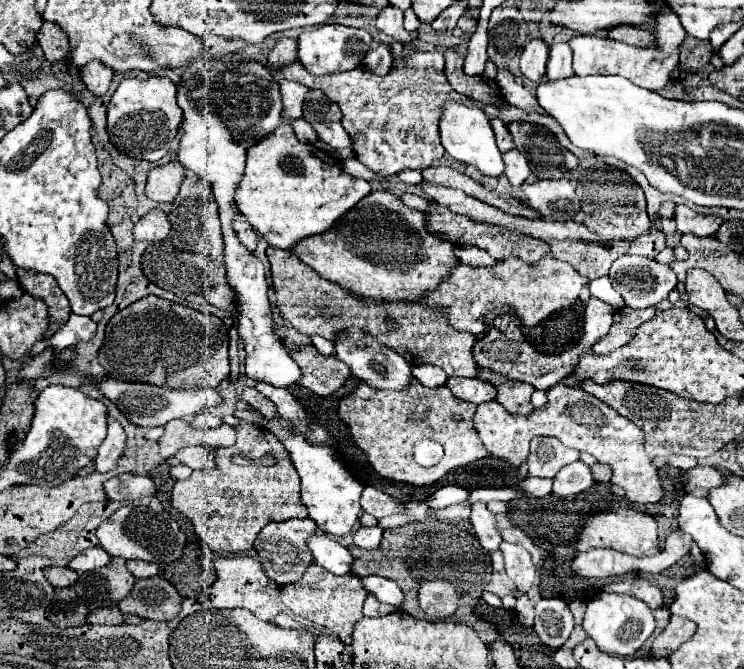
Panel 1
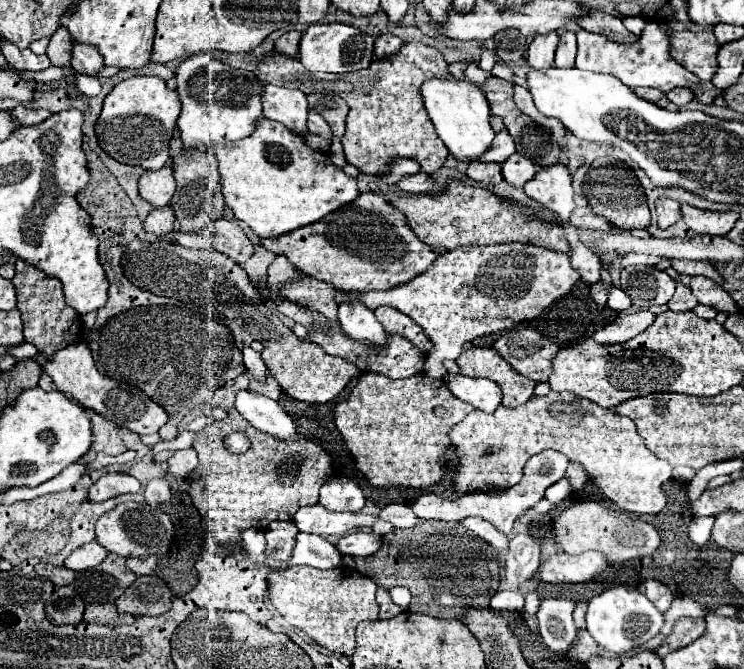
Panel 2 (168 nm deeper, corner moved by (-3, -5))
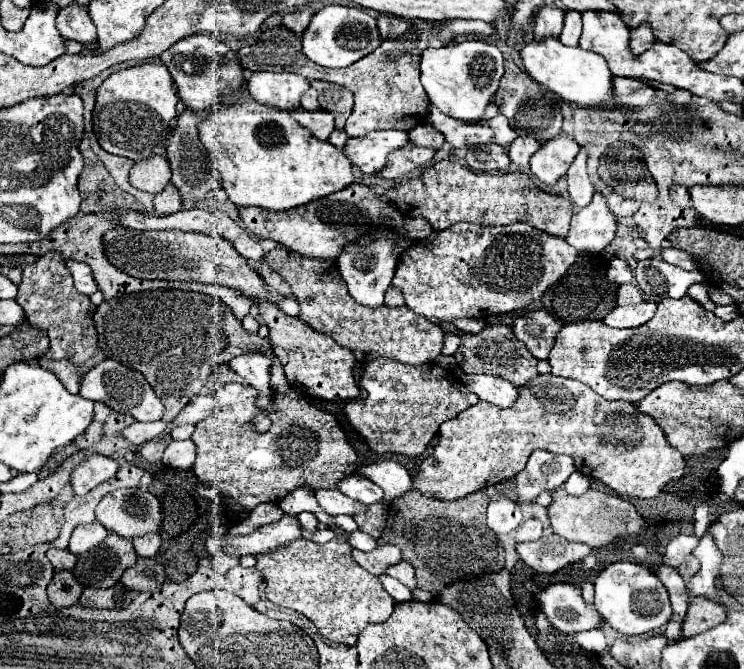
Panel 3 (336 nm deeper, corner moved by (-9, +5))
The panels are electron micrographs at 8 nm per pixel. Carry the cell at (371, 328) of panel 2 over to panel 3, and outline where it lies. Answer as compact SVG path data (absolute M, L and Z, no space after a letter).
M384 228L384 230L368 232L368 236L362 236L360 240L356 240L356 244L348 244L348 248L344 248L344 252L340 254L338 268L342 272L344 282L348 284L350 296L358 304L378 308L384 304L384 292L392 282L396 262L398 262L398 258L396 258L396 236L392 236L392 232L388 232Z

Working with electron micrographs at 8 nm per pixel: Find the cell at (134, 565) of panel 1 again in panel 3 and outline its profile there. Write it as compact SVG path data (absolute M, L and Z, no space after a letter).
M152 532L144 534L144 536L134 536L132 544L134 544L134 550L138 556L152 558L152 556L156 556L156 552L160 548L160 536L152 534Z

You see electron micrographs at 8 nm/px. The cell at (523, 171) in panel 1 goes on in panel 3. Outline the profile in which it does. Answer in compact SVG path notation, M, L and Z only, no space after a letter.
M526 134L526 136L518 136L510 148L508 148L508 156L514 164L518 164L520 168L528 168L528 162L532 158L532 154L540 148L540 142L532 136L532 134Z

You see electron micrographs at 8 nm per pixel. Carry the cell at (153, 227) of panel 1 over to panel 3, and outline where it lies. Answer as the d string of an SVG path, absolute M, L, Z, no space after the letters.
M168 184L162 192L158 192L154 196L154 210L156 214L160 216L168 216L168 214L174 214L178 210L182 210L182 200L180 200L180 192Z

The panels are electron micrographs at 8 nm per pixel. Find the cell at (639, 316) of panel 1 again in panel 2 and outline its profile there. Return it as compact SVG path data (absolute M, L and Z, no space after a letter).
M636 312L636 314L618 314L614 322L606 324L602 330L598 330L592 338L598 344L624 344L626 340L634 338L642 330L646 330L654 322L652 312Z

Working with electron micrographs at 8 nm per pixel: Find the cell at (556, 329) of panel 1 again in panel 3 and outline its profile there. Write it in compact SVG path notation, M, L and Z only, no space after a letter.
M580 252L578 260L572 268L544 292L540 298L540 306L552 314L560 324L582 322L582 320L602 320L616 306L616 290L618 286L606 278L608 260L602 254Z

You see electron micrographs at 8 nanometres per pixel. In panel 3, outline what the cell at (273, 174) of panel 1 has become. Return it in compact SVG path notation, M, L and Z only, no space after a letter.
M244 90L244 96L236 96L236 100L226 100L226 104L212 108L208 118L198 124L198 134L208 148L212 170L218 174L230 202L240 208L260 206L274 212L288 210L338 192L354 182L352 164L342 154L342 150L332 146L328 140L318 140L312 136L288 112L272 108L270 104L256 102L248 90Z

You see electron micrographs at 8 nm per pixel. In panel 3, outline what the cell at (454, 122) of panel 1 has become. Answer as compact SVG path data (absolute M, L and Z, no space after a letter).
M464 40L442 48L426 48L420 58L420 80L432 106L460 120L480 120L504 74L504 58L498 46L486 40Z

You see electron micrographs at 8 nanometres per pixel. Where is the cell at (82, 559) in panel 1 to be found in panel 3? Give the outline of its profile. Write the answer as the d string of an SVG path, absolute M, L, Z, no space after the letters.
M92 522L92 524L86 524L86 526L76 526L72 536L70 536L68 550L72 554L84 554L84 552L96 548L106 538L106 534L108 534L108 530L100 522Z

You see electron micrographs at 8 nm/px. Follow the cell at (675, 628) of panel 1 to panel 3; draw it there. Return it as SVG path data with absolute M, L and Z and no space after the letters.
M698 596L698 598L690 600L690 608L688 608L686 620L682 624L682 634L684 634L684 638L690 638L704 630L718 626L724 620L726 620L726 608L722 604Z

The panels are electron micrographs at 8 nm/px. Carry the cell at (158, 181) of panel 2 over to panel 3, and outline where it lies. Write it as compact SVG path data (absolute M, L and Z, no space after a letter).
M154 154L150 158L134 162L130 168L130 184L136 190L144 190L150 194L158 194L170 182L170 164L164 156Z

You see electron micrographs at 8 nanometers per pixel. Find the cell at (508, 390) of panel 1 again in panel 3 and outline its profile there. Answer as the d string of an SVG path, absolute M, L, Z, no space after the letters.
M486 324L478 334L462 334L454 358L458 366L468 374L494 374L518 388L524 386L530 378L538 376L538 360L528 352L528 348L524 348L524 344L520 344L520 340L516 340L512 326L506 324Z

